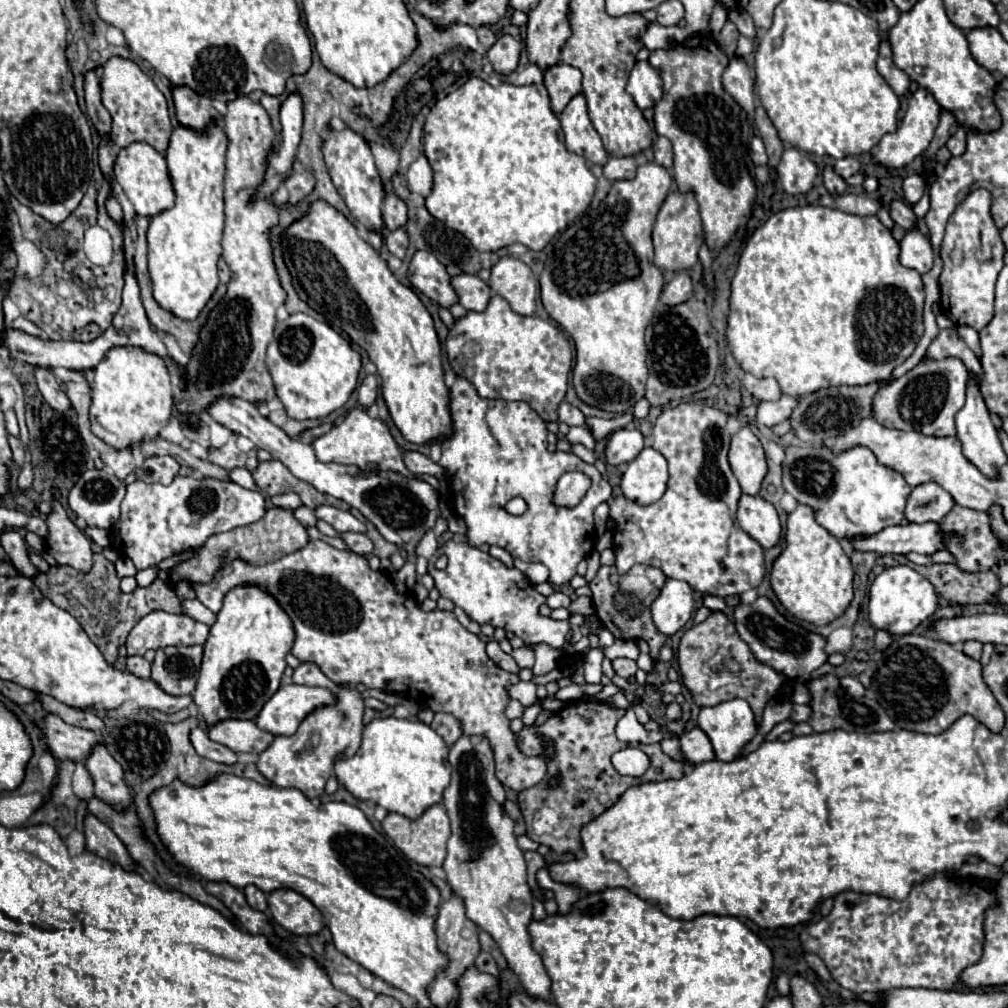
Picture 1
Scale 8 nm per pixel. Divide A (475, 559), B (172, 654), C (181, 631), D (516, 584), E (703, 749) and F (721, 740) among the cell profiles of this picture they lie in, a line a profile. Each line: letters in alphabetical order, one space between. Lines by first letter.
A D
B
C
E
F

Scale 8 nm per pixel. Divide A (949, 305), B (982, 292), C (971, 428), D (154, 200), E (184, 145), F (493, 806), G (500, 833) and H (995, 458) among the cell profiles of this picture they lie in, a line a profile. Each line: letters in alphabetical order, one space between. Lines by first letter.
A B
C H
D
E
F G

